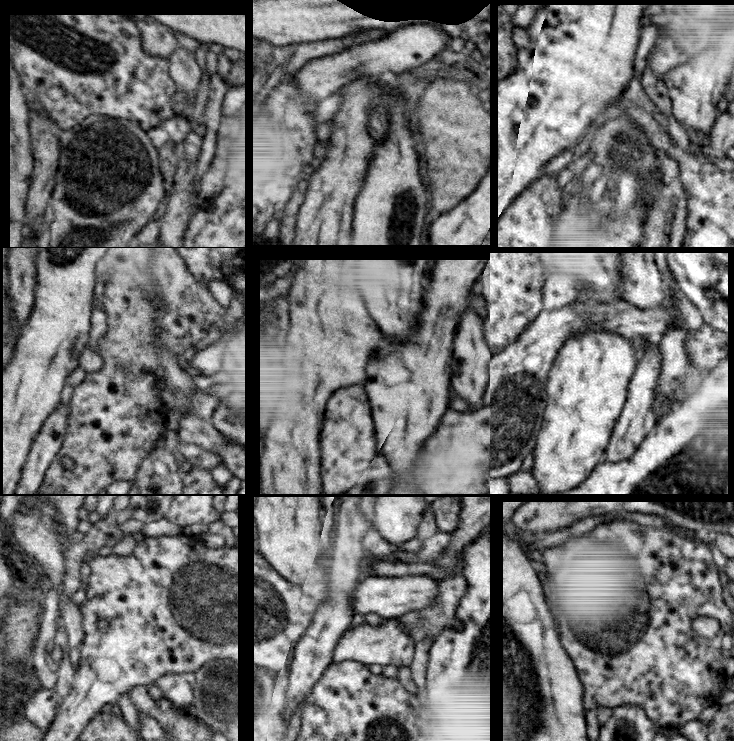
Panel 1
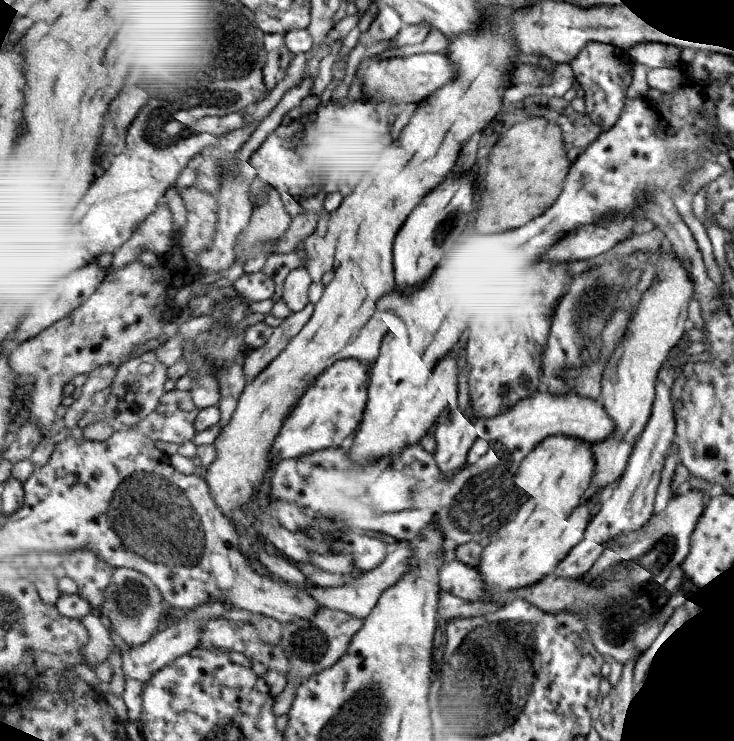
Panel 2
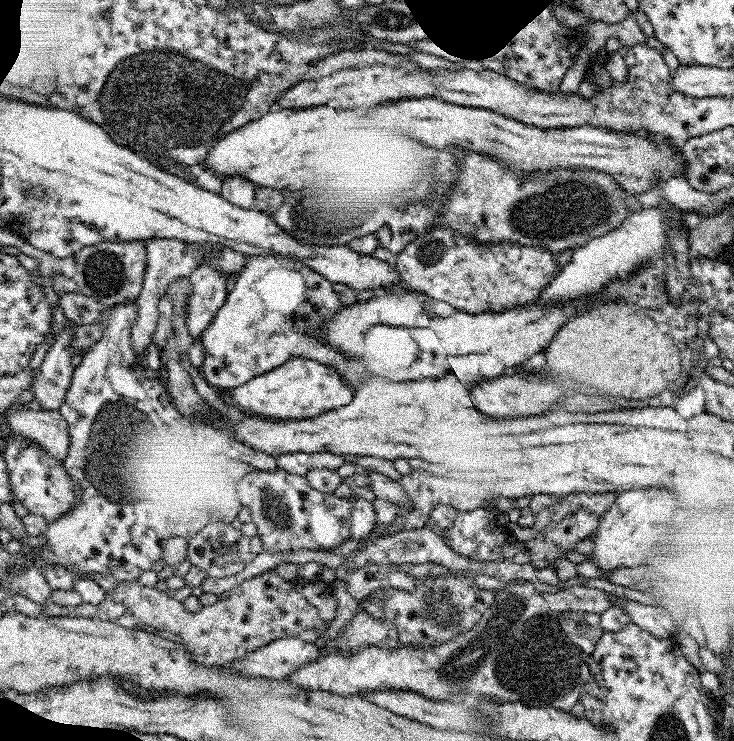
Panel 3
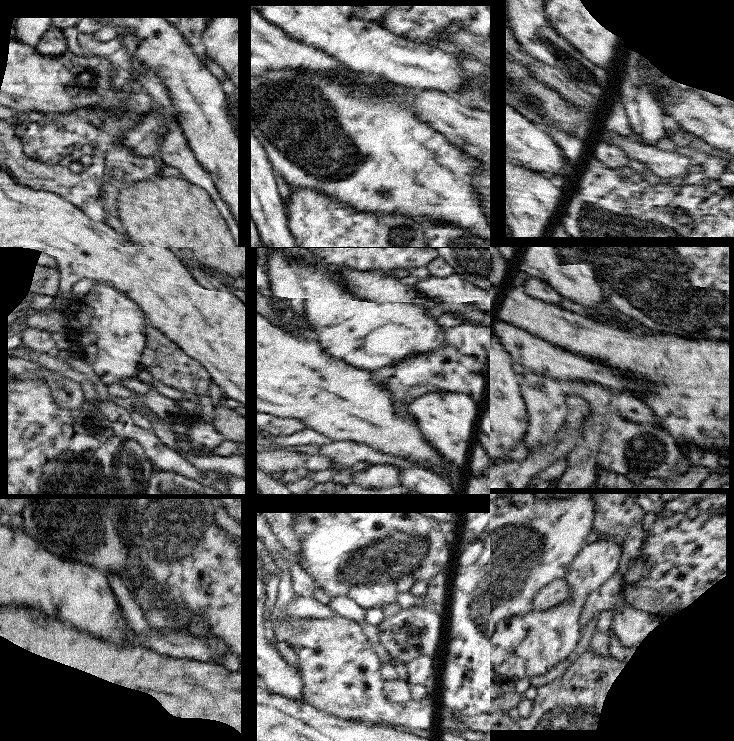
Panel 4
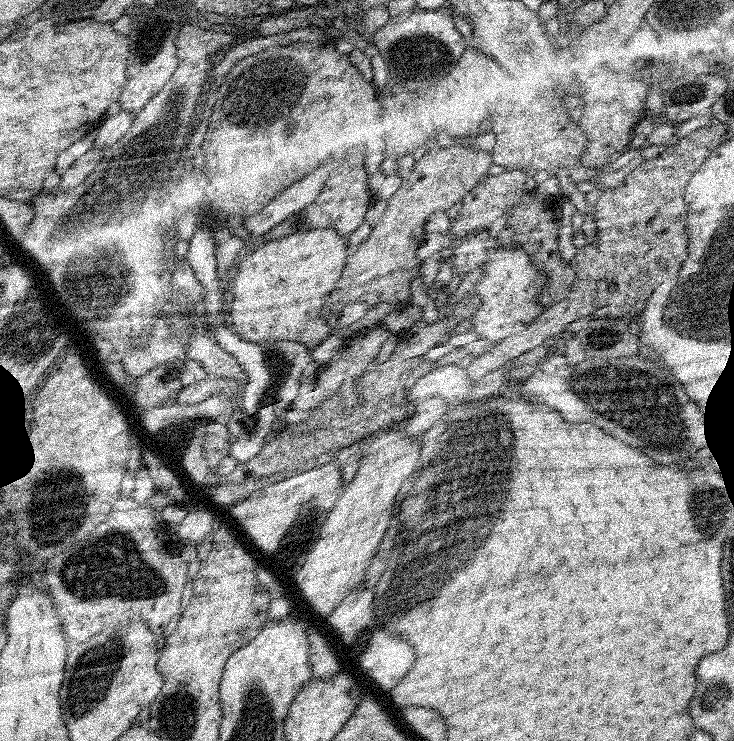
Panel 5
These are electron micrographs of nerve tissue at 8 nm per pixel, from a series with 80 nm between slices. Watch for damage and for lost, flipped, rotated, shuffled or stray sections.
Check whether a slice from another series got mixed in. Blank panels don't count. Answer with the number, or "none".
5

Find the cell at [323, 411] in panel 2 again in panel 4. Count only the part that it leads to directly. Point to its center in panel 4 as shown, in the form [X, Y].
[454, 420]

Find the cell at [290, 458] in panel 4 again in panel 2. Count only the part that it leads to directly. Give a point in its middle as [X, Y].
[296, 288]

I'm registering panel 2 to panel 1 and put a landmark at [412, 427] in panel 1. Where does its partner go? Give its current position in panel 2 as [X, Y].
[378, 450]

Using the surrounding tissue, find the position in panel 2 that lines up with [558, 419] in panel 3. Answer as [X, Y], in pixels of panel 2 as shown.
[431, 189]

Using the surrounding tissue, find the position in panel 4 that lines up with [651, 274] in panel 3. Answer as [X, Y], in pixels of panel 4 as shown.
[186, 138]

